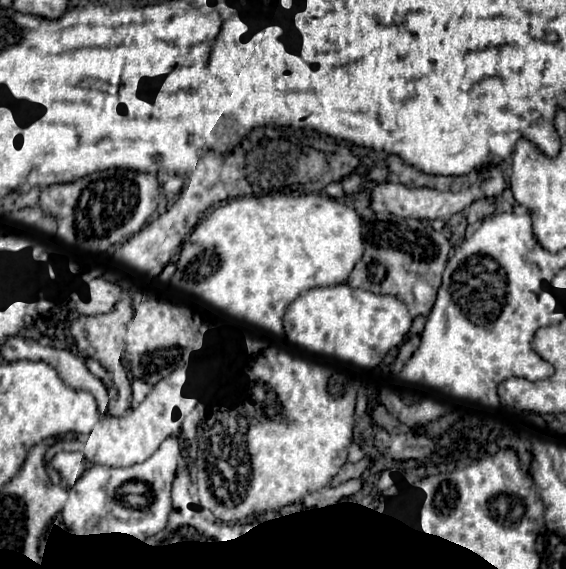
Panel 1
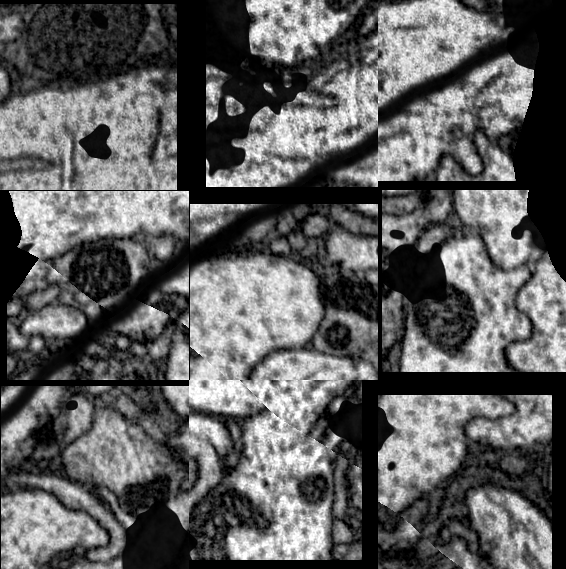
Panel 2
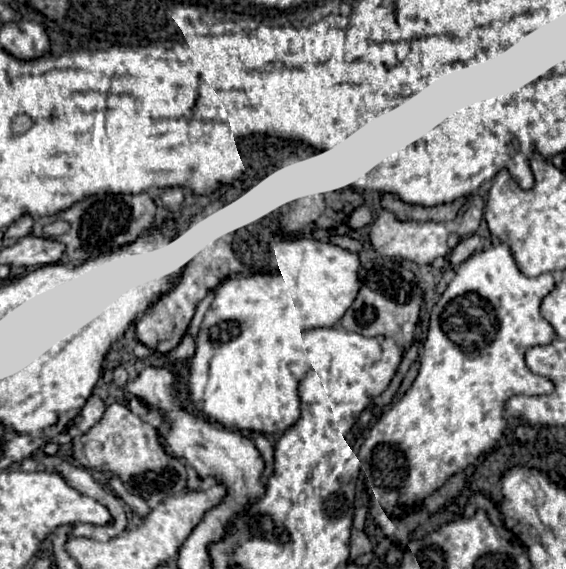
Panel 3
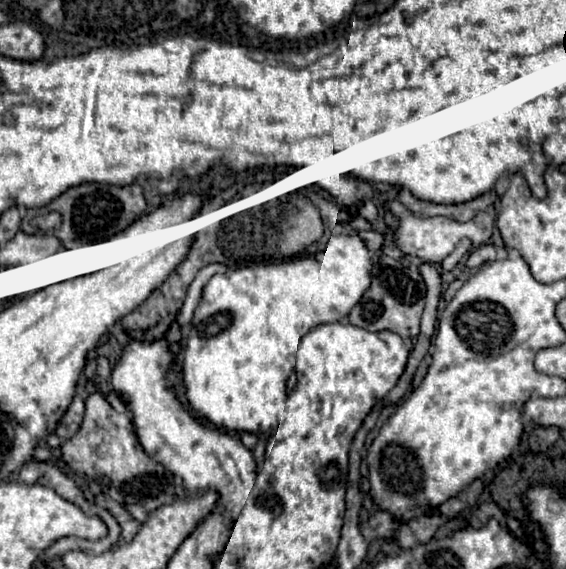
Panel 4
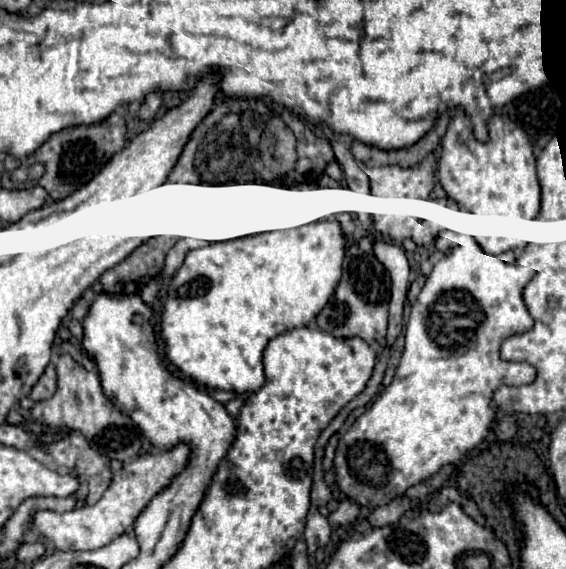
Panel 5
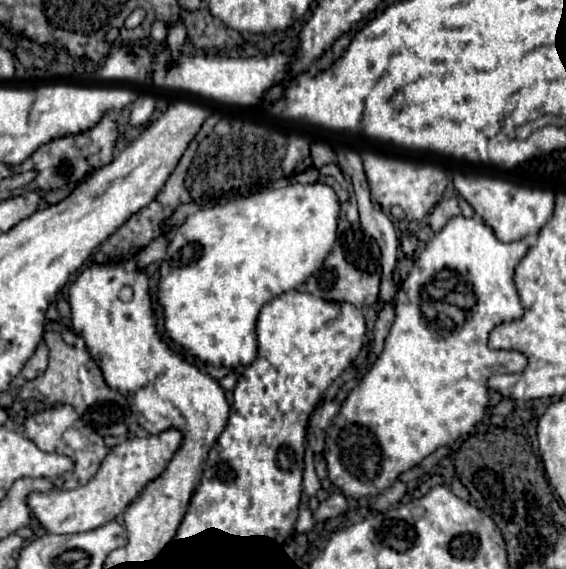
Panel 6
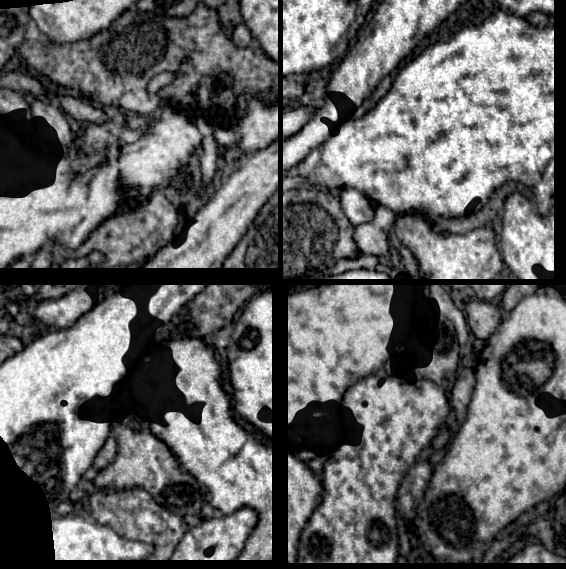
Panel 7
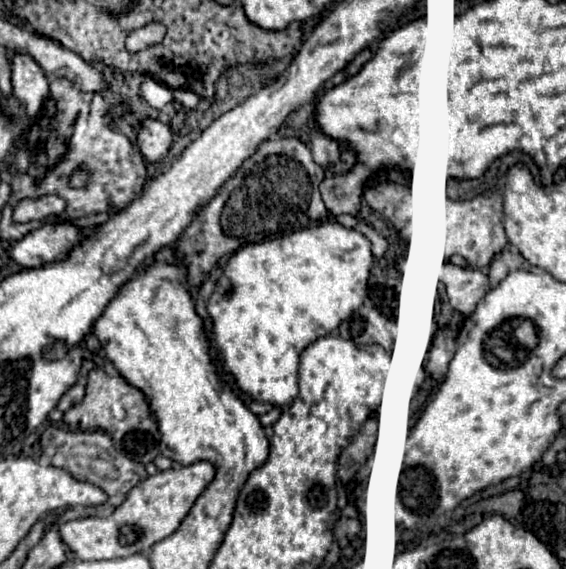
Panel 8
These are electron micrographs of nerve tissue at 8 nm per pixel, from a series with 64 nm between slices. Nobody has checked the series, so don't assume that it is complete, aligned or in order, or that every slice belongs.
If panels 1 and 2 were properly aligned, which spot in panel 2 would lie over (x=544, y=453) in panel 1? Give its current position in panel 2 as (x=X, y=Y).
(x=497, y=540)

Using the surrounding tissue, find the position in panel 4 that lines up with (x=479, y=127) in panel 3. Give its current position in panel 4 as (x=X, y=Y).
(x=488, y=128)

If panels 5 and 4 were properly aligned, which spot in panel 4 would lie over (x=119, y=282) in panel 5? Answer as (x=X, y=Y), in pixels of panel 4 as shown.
(x=145, y=321)

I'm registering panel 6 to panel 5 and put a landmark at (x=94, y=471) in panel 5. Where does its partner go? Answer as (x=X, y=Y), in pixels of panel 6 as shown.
(x=82, y=451)

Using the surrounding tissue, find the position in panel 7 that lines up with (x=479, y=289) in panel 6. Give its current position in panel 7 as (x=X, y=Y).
(x=556, y=349)

